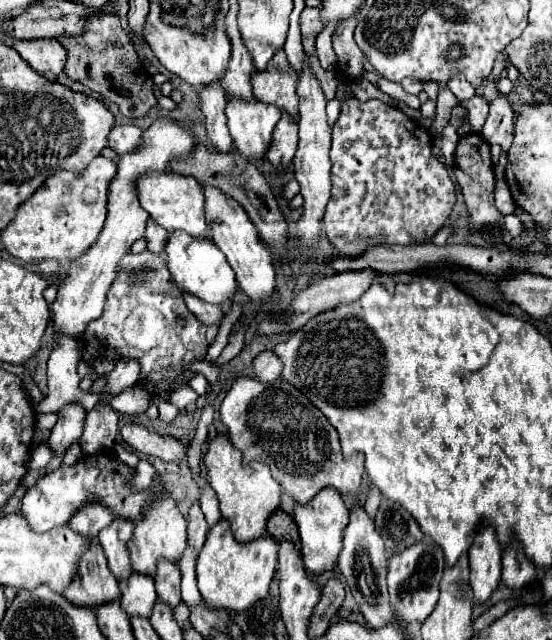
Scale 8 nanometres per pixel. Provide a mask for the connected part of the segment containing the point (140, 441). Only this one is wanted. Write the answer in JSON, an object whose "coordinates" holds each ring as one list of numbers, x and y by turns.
{"coordinates":[[128,426,120,430,122,440,138,454,154,456,160,460,176,460,182,456,182,452,188,452,188,446,184,446,180,440,176,440,170,434,160,434,156,430,148,430,144,426]]}

